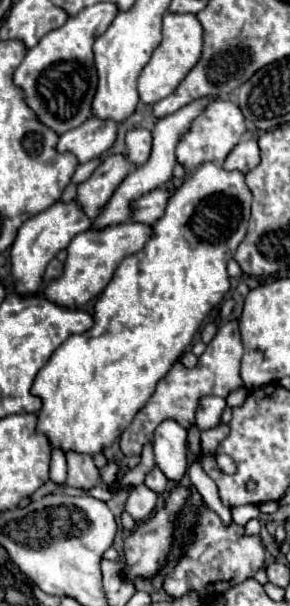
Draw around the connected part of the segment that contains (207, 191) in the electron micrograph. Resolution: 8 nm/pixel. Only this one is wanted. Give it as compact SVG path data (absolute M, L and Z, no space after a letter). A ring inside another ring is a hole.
M204 163L176 187L164 217L152 225L154 237L142 251L120 263L114 279L102 291L94 307L94 327L82 335L72 335L62 343L34 379L32 395L42 399L42 409L36 415L36 433L46 435L52 449L94 457L110 447L132 423L134 415L154 393L156 383L192 343L204 317L220 305L228 293L230 281L226 263L234 257L236 247L246 235L250 205L252 193L244 183L244 173L226 171L218 163Z

